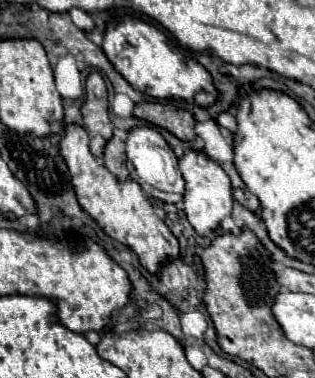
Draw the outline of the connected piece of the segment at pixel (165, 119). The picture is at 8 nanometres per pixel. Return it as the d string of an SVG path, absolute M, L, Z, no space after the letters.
M152 100L152 102L138 104L134 108L134 116L142 118L146 122L152 122L154 126L166 128L168 132L172 132L180 140L194 140L196 138L194 114L184 108L176 108L172 104Z

